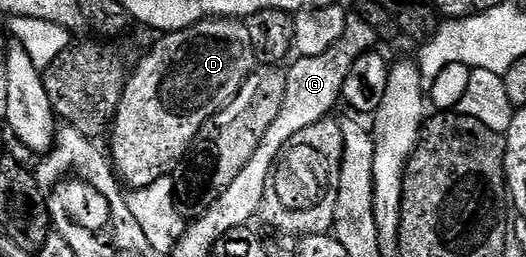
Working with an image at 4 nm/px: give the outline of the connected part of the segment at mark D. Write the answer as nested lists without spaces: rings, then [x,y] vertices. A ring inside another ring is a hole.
[[[203,18],[192,26],[165,33],[155,54],[134,70],[123,110],[118,110],[110,126],[110,162],[119,181],[133,191],[155,187],[156,181],[183,159],[202,126],[235,97],[257,66],[248,23],[239,18]]]

